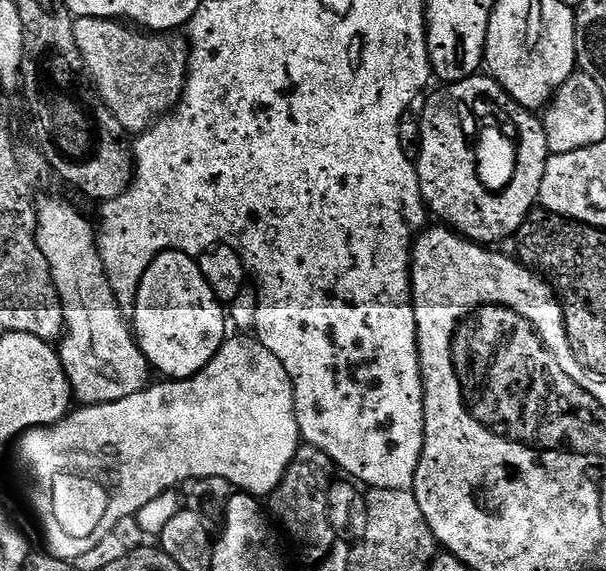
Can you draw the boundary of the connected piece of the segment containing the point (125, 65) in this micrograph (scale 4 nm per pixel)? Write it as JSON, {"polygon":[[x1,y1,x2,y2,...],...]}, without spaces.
{"polygon":[[95,16,77,17,74,37,76,46,82,49,83,62,98,79,97,87,106,88,104,99,113,107,120,126,127,133,145,132,181,100,188,71,185,39,177,40,174,34,147,34,118,20,101,20]]}

